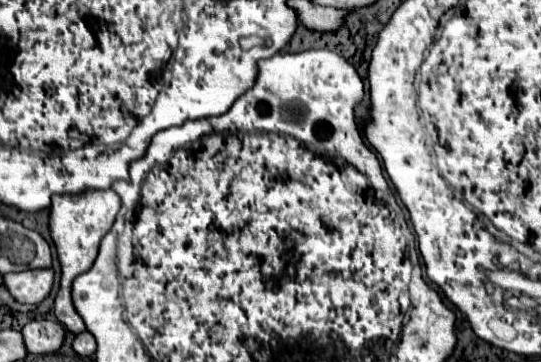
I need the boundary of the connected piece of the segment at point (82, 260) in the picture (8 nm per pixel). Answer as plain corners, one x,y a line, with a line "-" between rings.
87,191
81,195
55,195
53,197
49,229
51,229
51,237
57,245
57,253
61,261
61,291
55,299
55,315
59,323
65,325
67,331
81,333
85,329
85,323
79,319
79,313
75,311
75,305
71,303
71,283
77,275
91,269
99,243
103,241
103,235
111,231
111,223
115,221
119,207
121,207
121,199
119,195
115,195
115,191

